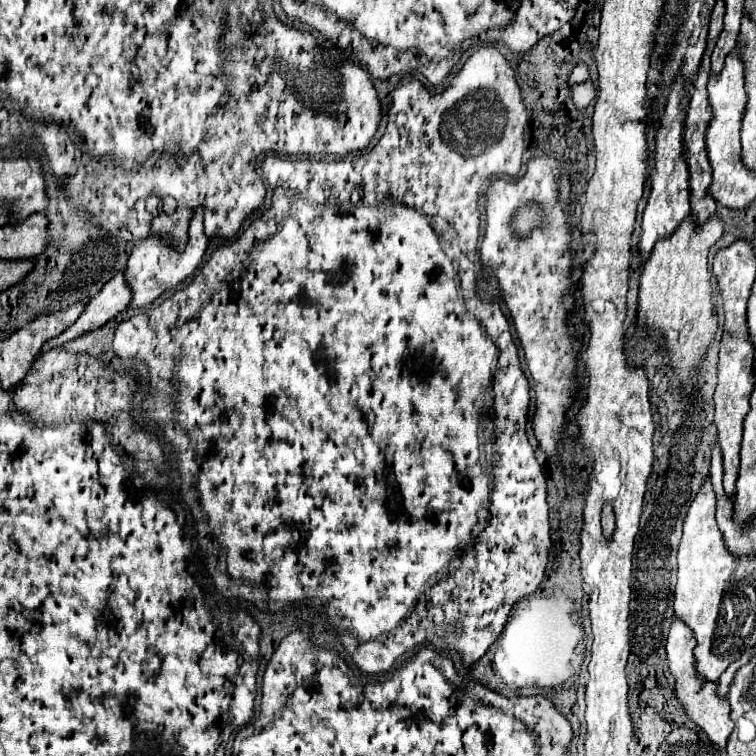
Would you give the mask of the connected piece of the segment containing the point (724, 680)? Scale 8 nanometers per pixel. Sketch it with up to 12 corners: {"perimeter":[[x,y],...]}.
{"perimeter":[[749,654],[735,660],[719,678],[719,694],[725,696],[735,672],[749,660]]}

